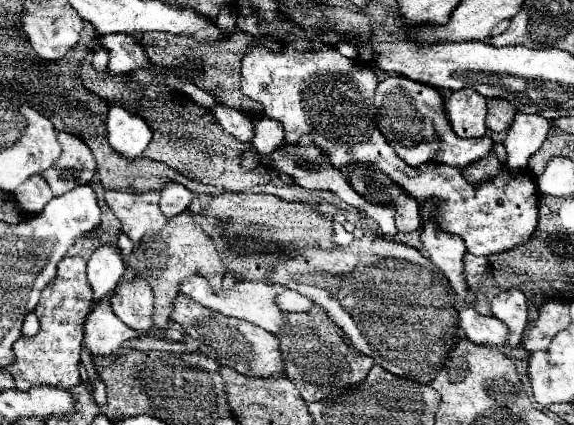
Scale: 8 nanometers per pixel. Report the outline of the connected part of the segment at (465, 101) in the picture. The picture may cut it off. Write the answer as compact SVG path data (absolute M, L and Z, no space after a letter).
M466 87L460 91L452 91L446 101L446 113L452 125L452 131L458 137L484 137L486 135L486 99Z

